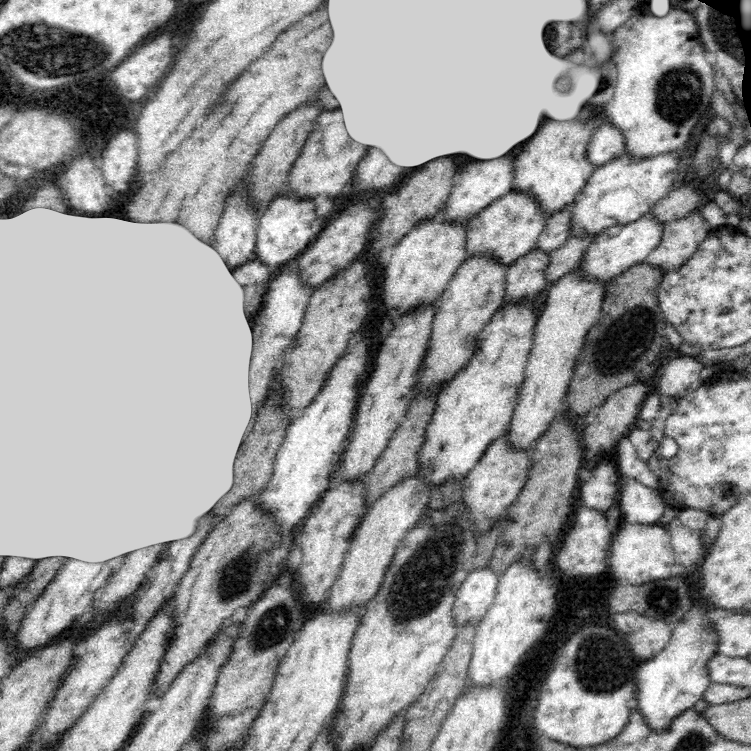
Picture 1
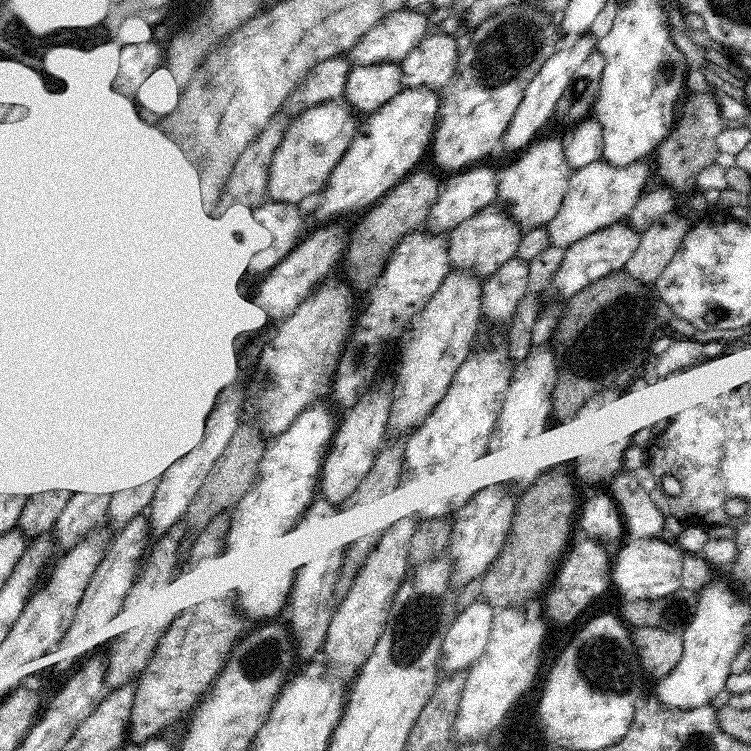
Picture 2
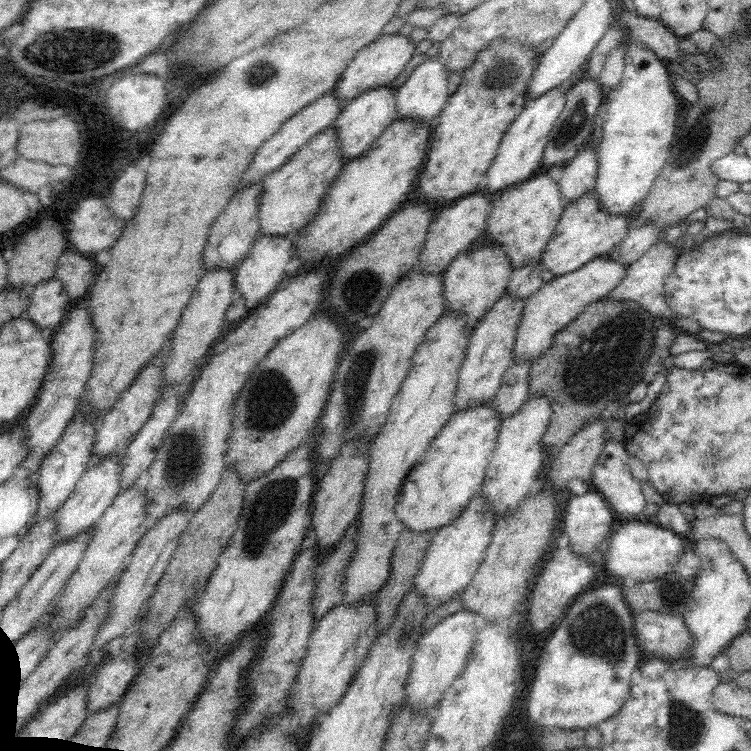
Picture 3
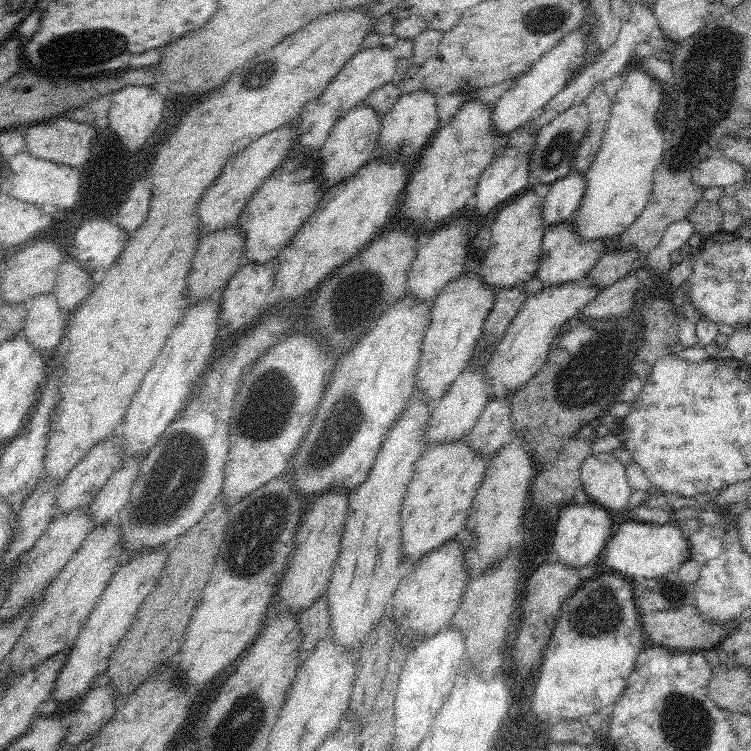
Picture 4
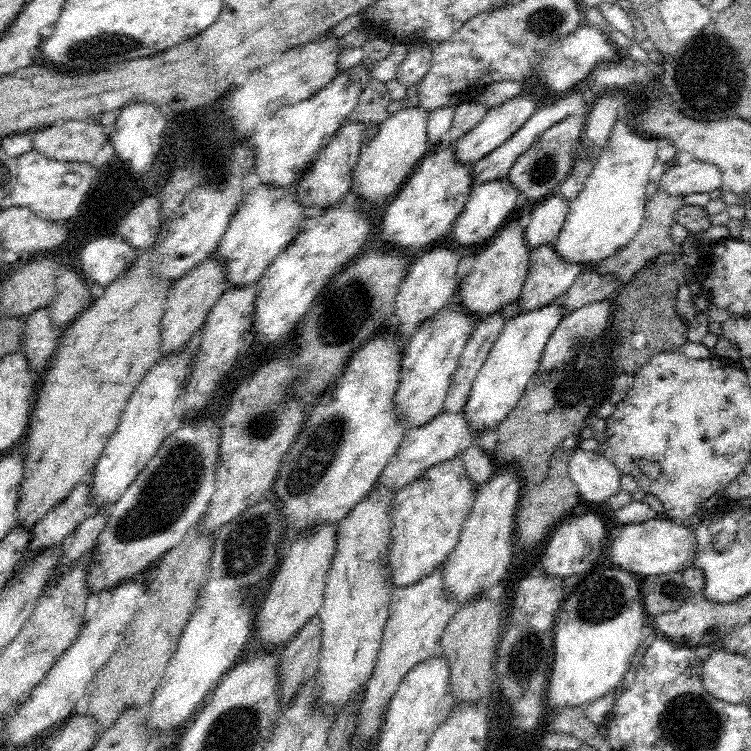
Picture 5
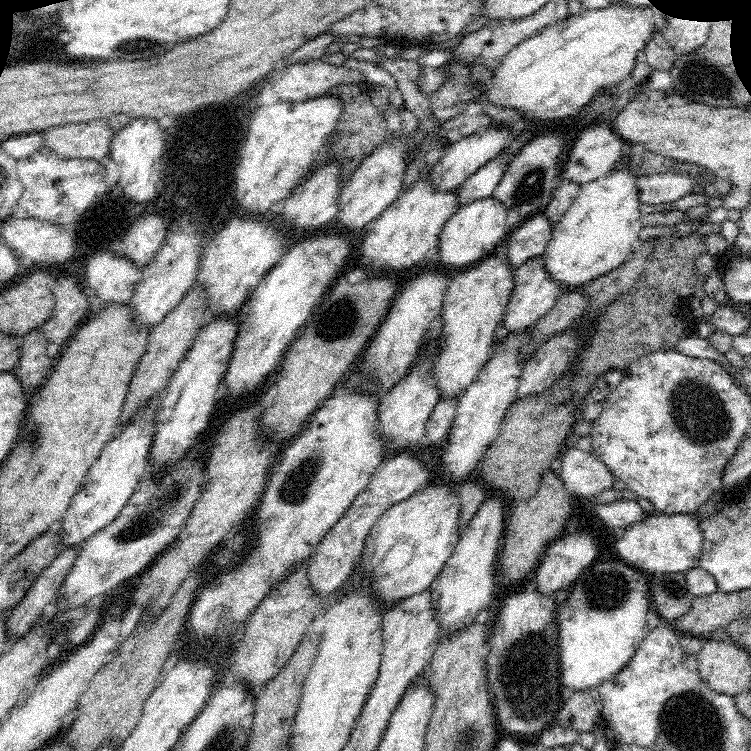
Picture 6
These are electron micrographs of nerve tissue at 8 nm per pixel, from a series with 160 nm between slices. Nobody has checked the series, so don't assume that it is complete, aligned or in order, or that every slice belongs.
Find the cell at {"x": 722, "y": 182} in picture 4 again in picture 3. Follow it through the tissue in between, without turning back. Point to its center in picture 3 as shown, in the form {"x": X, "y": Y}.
{"x": 740, "y": 168}

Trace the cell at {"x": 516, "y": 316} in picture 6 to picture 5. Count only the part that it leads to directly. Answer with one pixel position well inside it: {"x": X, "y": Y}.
{"x": 549, "y": 278}

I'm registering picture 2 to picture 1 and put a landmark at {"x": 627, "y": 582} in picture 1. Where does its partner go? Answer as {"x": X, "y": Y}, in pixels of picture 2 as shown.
{"x": 634, "y": 597}

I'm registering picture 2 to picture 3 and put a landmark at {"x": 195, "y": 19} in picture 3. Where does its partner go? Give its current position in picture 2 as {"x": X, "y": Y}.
{"x": 186, "y": 0}

